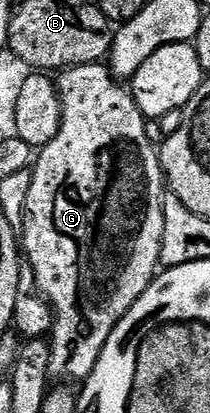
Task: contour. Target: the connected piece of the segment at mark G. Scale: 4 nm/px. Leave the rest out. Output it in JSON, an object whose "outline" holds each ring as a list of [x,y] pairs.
{"outline":[[[106,63],[83,64],[62,69],[57,76],[57,87],[59,100],[63,103],[63,121],[57,130],[57,138],[53,138],[53,142],[49,142],[41,149],[33,164],[29,194],[21,217],[21,223],[23,223],[23,228],[21,224],[21,248],[25,253],[26,263],[33,266],[33,274],[40,292],[50,304],[51,311],[55,313],[55,324],[52,325],[49,333],[51,346],[49,377],[55,382],[76,382],[75,380],[86,382],[101,358],[101,350],[105,346],[109,334],[113,334],[117,322],[130,310],[133,302],[137,302],[137,298],[141,298],[141,294],[145,294],[145,290],[160,271],[159,255],[165,230],[165,218],[163,217],[165,177],[163,165],[159,163],[157,144],[151,141],[151,136],[147,133],[148,121],[137,106],[134,96],[112,74]]]}

